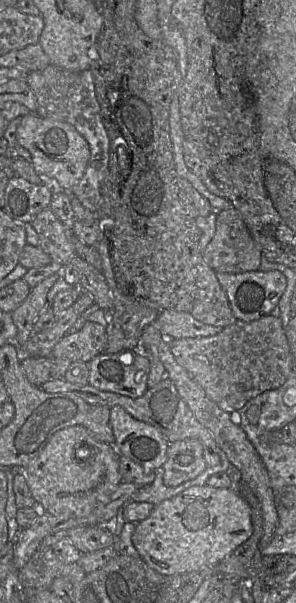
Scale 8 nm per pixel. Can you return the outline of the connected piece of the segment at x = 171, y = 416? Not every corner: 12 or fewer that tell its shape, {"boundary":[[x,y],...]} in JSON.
{"boundary":[[167,377],[134,399],[65,379],[45,382],[49,393],[121,406],[157,428],[169,443],[198,440],[207,466],[221,449]]}

